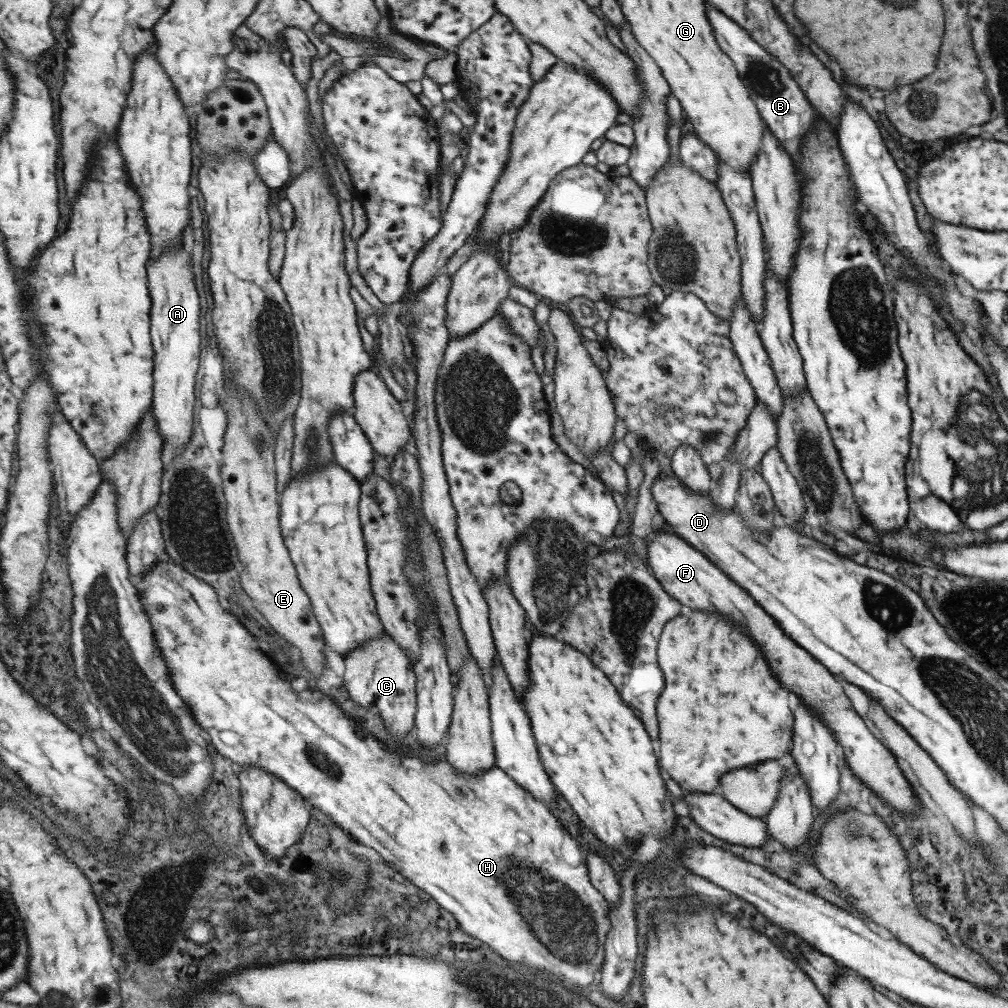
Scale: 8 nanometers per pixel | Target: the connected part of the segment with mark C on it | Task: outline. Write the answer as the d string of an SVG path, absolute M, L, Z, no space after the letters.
M384 632L345 656L344 664L343 677L349 696L359 706L375 706L378 709L385 721L387 732L390 732L387 743L393 749L399 748L409 732L415 728L418 711L418 678L408 654L388 632Z

